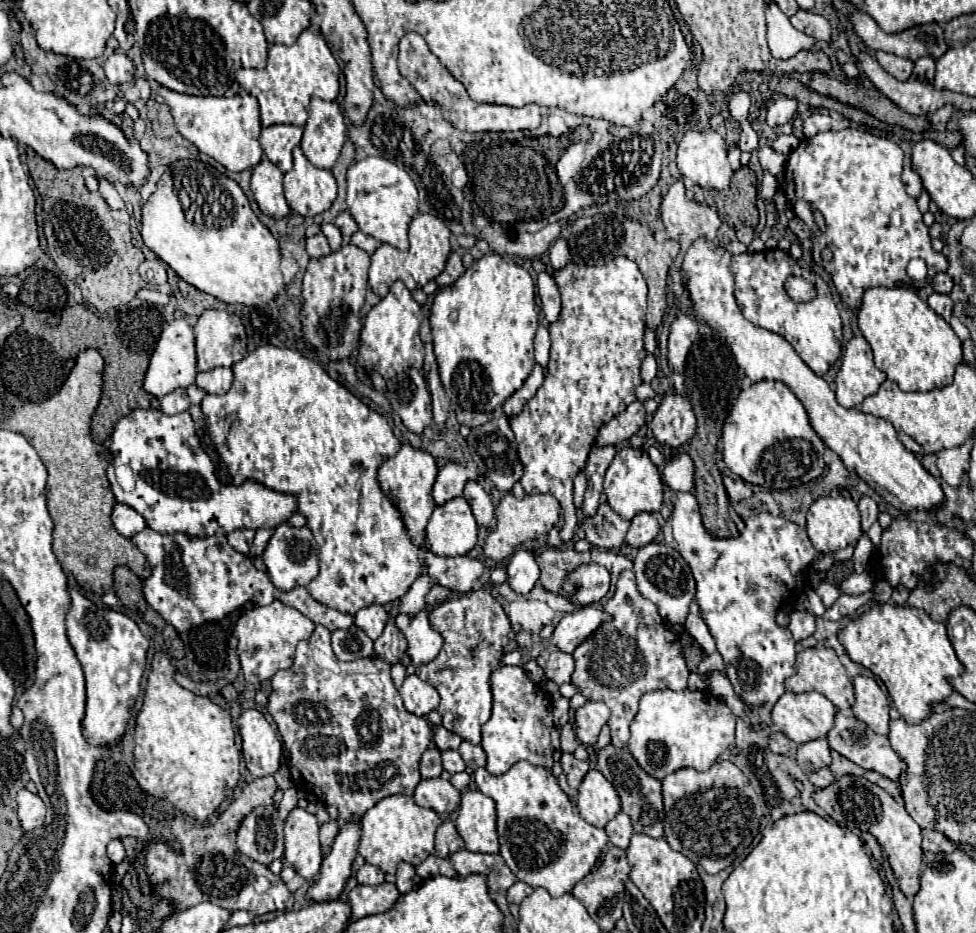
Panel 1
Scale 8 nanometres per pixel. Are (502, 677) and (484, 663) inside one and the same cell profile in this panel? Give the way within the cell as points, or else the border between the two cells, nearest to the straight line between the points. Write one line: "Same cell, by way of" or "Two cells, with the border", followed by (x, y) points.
Two cells, with the border (481, 745), (481, 728), (490, 719), (493, 707), (490, 677), (498, 667), (503, 666)

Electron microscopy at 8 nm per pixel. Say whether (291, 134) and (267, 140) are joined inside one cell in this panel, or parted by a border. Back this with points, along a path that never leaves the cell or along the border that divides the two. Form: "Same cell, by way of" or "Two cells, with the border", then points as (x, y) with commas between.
Same cell, by way of (276, 130)

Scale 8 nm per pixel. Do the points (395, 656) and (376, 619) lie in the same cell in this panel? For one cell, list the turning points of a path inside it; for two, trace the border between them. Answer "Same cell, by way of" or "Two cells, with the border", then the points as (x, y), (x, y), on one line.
Two cells, with the border (373, 642), (376, 641), (376, 639), (378, 639), (378, 637), (384, 632), (386, 623), (389, 622), (391, 618)

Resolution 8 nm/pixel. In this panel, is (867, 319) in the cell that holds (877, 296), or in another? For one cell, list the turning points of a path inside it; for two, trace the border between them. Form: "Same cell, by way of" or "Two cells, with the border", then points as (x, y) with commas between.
Same cell, by way of (869, 309)

